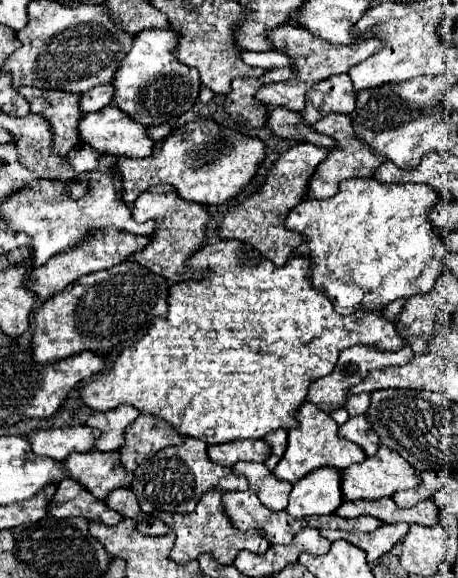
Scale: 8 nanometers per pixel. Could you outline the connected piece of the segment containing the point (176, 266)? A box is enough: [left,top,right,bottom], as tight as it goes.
[133,184,211,280]

